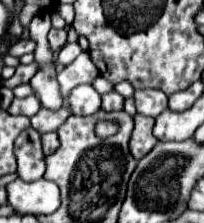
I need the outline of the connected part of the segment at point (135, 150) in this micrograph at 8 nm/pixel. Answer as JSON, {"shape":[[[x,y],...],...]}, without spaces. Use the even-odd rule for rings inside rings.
{"shape":[[[144,115],[134,117],[134,131],[130,137],[130,153],[134,159],[142,159],[154,147],[154,143],[158,143],[158,139],[152,135],[152,127],[154,127],[152,117]]]}

